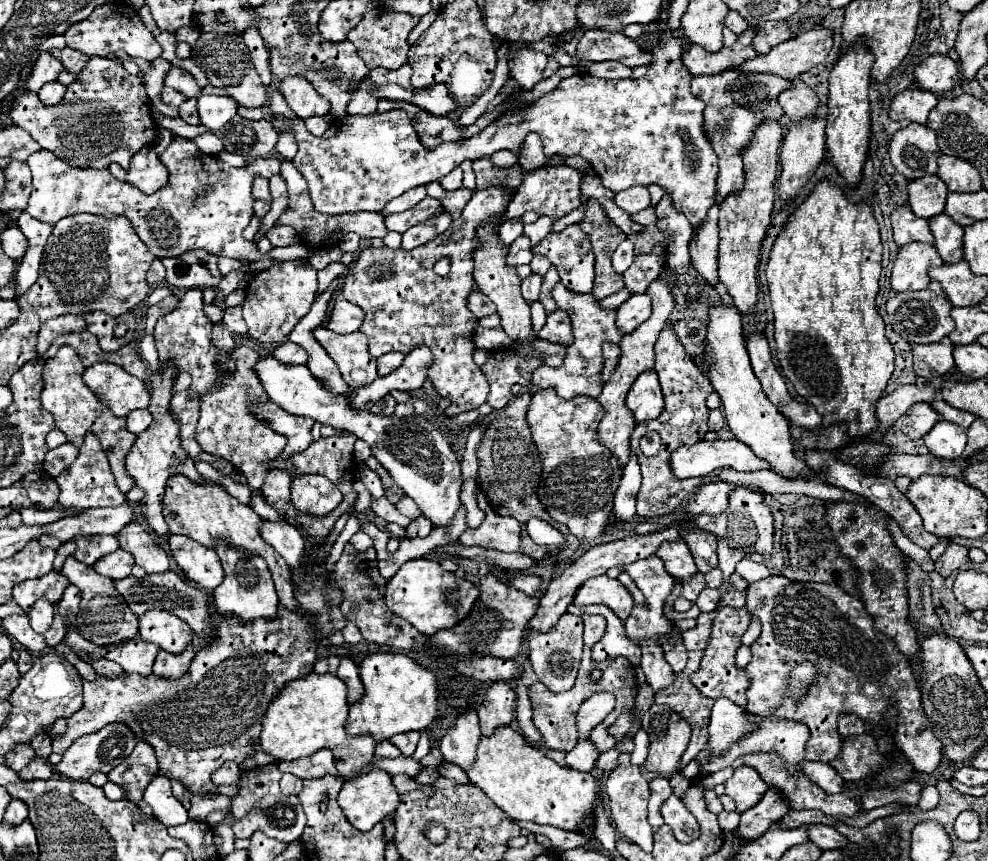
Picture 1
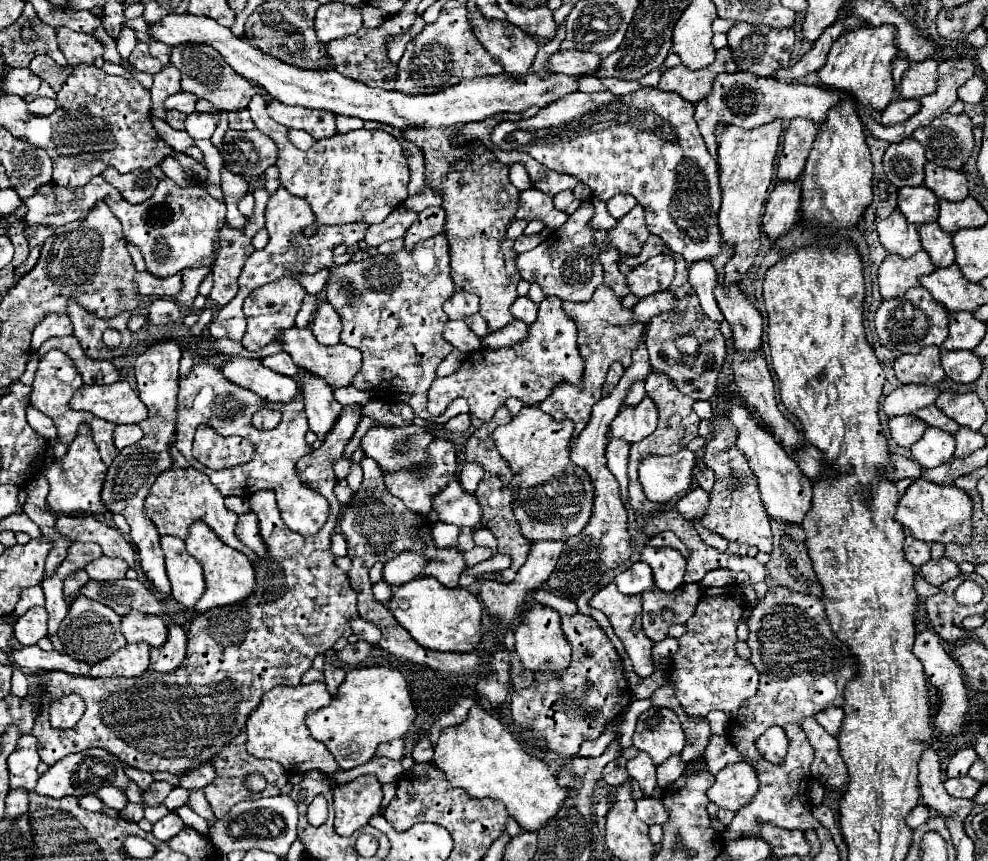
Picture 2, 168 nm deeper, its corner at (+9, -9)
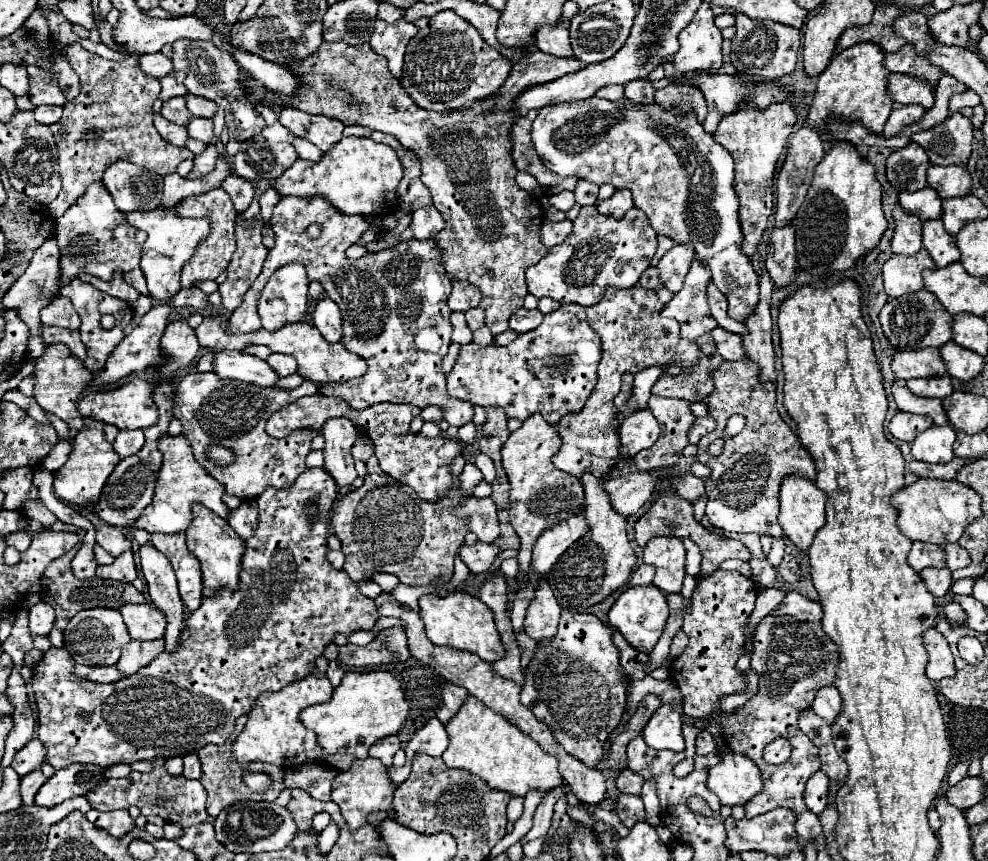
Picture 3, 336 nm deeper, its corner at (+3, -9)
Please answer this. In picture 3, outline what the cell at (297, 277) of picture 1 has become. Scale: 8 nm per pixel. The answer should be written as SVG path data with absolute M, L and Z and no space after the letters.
M288 263L280 267L260 295L258 313L262 327L276 331L284 323L302 321L308 309L308 275L302 263Z

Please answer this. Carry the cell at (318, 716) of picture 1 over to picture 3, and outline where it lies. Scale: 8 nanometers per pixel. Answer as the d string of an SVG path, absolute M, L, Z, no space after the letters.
M308 675L306 679L294 681L276 693L260 695L248 713L244 731L234 741L234 757L240 763L240 767L246 769L248 763L262 761L262 763L274 763L282 769L288 769L288 767L298 767L302 763L320 759L320 747L316 743L316 733L308 731L300 723L298 715L308 705L328 701L332 691L334 691L334 687L326 675L320 675L320 677Z

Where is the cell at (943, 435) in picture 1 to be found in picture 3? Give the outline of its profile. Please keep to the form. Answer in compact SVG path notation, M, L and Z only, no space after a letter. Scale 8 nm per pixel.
M932 425L912 441L912 457L926 463L948 463L952 461L952 445L956 431L950 425Z

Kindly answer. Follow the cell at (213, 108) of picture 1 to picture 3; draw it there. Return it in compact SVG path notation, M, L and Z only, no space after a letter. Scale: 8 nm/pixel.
M198 117L198 119L192 119L188 123L188 135L192 139L198 139L202 143L208 143L210 137L212 137L212 121L210 119L204 119L204 117Z

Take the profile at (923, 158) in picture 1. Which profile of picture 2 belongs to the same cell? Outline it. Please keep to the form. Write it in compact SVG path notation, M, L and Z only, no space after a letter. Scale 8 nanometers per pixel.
M912 137L890 145L884 153L882 163L884 163L886 177L896 187L924 183L924 165L926 165L924 147Z

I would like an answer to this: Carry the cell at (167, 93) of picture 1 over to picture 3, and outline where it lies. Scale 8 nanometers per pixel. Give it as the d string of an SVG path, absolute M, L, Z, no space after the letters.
M186 95L186 103L188 103L188 109L194 117L206 117L206 119L214 119L218 107L216 103L208 101L208 99L200 99L196 95Z

